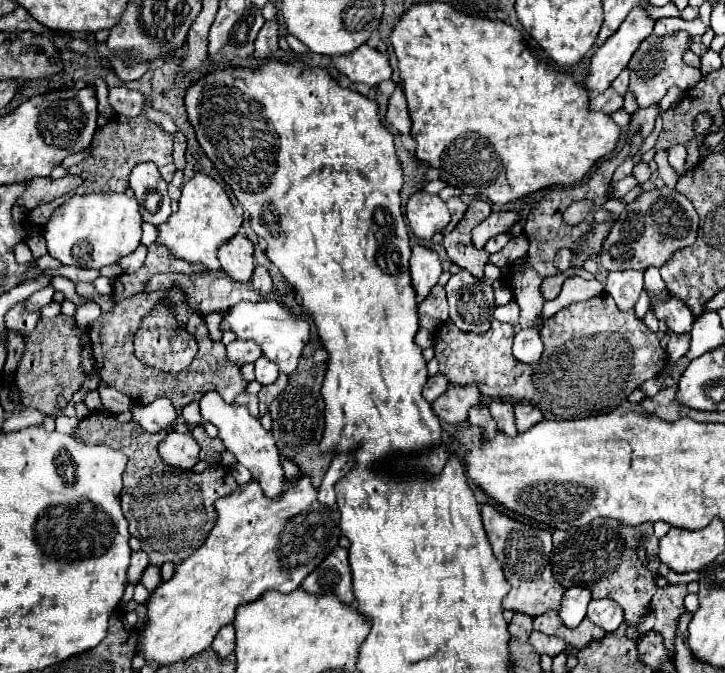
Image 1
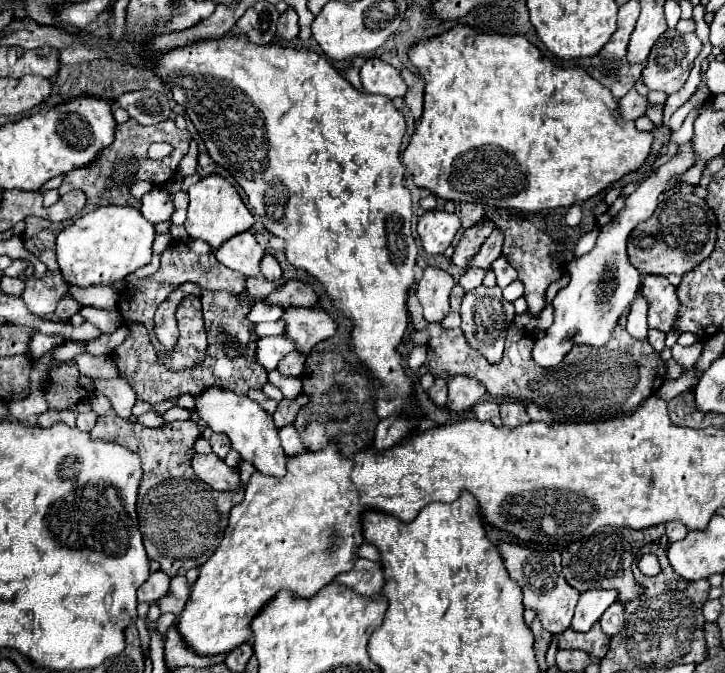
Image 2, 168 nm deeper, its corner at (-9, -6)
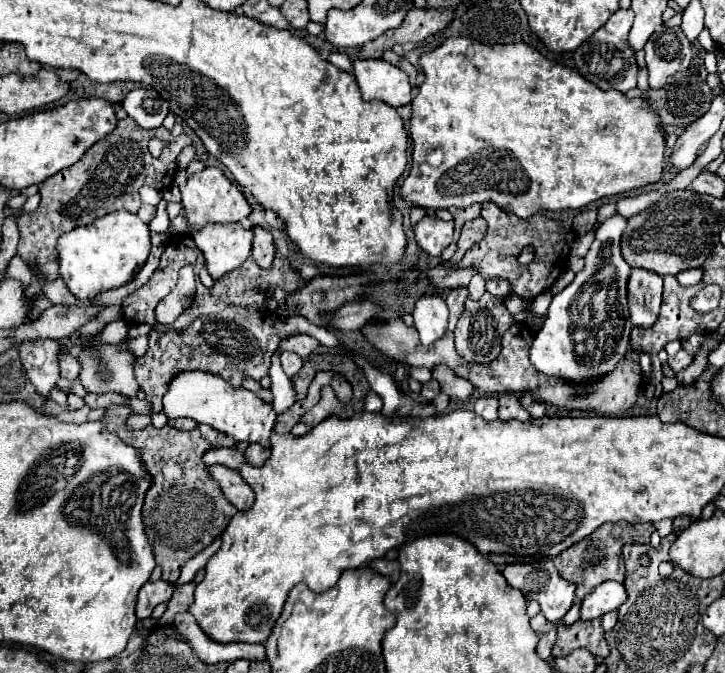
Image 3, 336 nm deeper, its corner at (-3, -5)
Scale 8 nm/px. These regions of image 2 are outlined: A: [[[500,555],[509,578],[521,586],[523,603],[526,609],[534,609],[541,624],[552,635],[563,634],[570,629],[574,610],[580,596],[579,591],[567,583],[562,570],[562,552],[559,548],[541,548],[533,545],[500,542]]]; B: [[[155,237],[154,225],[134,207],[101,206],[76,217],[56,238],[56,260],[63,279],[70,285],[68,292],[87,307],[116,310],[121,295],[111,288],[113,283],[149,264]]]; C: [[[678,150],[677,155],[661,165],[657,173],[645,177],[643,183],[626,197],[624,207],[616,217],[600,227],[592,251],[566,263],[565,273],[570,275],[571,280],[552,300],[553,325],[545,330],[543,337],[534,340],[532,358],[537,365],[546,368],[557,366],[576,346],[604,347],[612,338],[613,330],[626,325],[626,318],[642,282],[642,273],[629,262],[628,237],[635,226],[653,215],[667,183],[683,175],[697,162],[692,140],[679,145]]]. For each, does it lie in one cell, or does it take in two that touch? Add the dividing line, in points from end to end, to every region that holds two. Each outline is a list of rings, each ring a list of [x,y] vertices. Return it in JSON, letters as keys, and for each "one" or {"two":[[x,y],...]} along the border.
{"A":"one","B":{"two":[[70,285],[76,284],[82,287],[92,284],[109,284],[111,286]]},"C":"one"}

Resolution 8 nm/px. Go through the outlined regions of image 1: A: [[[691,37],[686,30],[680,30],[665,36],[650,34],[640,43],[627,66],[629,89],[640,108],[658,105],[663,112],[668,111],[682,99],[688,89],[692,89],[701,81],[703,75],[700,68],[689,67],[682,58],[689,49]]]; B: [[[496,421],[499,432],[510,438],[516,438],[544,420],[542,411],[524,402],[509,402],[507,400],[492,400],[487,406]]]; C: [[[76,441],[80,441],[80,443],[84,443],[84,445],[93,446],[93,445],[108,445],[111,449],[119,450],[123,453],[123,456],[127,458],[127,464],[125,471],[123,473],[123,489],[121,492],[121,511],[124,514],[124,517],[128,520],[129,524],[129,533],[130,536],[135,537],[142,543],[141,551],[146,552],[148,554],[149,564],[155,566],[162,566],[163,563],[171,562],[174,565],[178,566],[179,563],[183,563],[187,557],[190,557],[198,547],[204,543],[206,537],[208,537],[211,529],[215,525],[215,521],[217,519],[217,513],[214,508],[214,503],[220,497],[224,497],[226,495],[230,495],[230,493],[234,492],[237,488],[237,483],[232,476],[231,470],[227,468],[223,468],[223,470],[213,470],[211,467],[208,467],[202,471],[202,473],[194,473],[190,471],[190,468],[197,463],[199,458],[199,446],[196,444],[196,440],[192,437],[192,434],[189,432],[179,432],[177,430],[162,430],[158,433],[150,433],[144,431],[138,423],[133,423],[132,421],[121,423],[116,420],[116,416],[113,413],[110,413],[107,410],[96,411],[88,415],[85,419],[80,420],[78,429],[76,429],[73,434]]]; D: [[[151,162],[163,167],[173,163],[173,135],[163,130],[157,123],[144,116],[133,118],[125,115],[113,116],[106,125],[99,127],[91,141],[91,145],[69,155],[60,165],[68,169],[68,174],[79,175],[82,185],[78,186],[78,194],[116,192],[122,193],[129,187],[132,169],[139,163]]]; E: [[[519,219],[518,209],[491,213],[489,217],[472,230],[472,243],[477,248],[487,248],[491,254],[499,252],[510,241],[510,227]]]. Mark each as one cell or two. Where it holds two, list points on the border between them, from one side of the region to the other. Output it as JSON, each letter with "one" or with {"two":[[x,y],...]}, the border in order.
{"A":{"two":[[684,92],[677,85],[673,84],[665,92],[658,104]]},"B":{"two":[[514,403],[512,405],[514,426],[518,433]]},"C":{"two":[[169,430],[165,437],[156,445],[156,452],[168,464],[189,470]]},"D":{"two":[[91,144],[90,152],[80,162],[73,164],[68,169]]},"E":{"two":[[508,233],[504,231],[495,234],[485,243],[485,247]]}}

